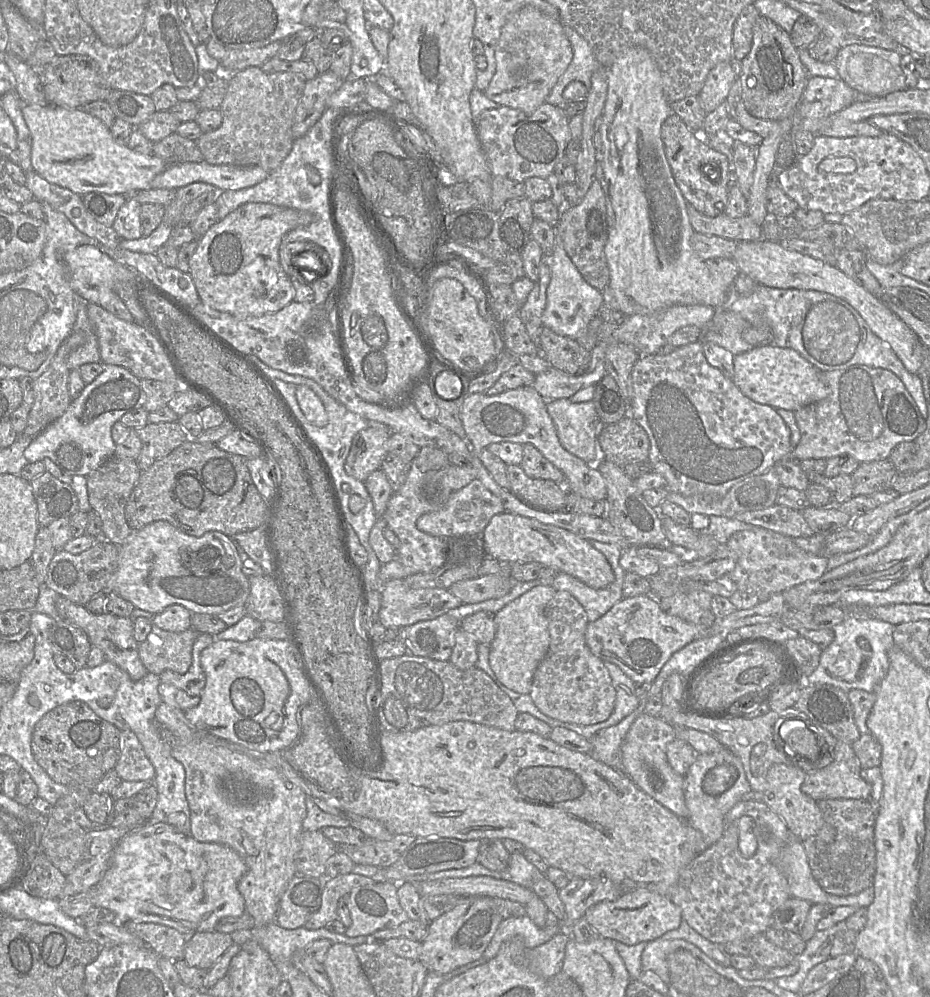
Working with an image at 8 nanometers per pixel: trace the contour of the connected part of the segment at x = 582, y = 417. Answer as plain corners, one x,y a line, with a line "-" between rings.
569,398
552,400
547,411
561,445
590,467
600,459
598,436
605,426
599,419
593,400
575,403

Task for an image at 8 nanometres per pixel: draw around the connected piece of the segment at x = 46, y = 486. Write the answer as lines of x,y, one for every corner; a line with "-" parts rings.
45,471
31,482
37,503
37,519
40,527
48,527
60,518
71,518
79,509
73,488

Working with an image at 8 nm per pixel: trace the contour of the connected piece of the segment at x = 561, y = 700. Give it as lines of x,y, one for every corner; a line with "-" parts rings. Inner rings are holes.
559,590
546,605
544,615
548,621
550,644
547,654
533,675
529,695
534,704
543,714
562,722
593,725
606,721
613,712
616,691
604,662
595,656
586,644
585,632
589,621
584,608
571,593

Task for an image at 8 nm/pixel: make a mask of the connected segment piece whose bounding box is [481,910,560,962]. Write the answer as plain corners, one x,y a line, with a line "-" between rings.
548,910
547,926
538,927
528,916
505,918
499,924
481,958
485,962
494,958
502,944
513,937
520,937
528,949
548,942
560,932
560,921

